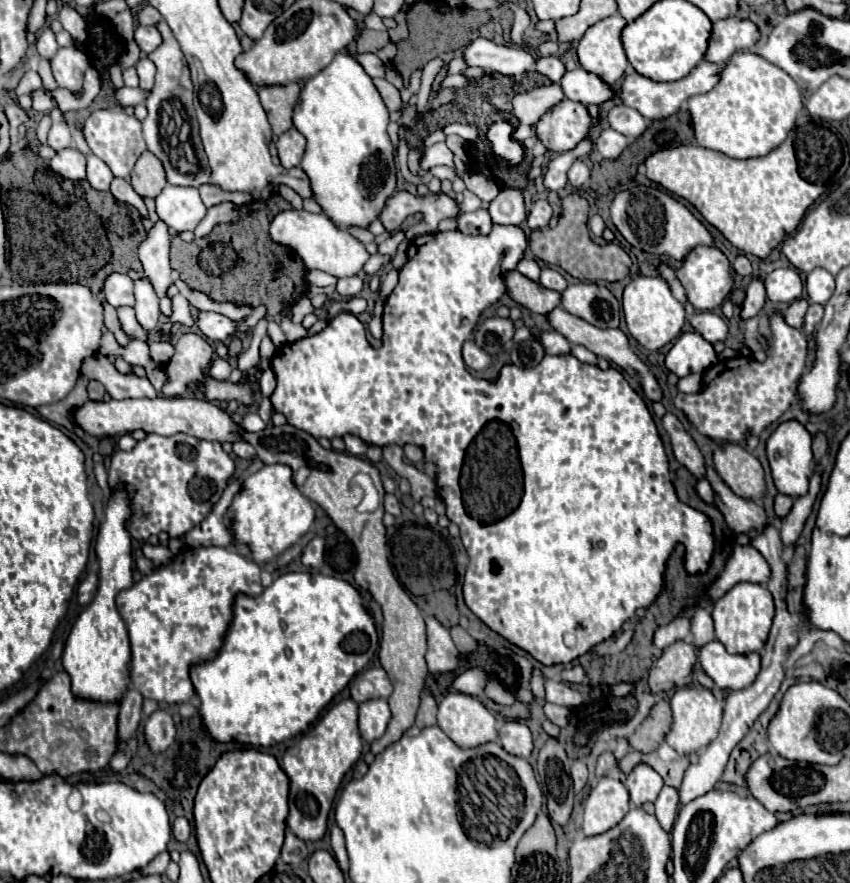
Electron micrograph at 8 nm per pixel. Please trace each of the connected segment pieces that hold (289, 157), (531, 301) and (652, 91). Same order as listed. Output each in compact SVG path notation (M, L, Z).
M293 127L277 139L277 149L279 149L281 165L285 169L297 167L303 159L303 153L305 153L305 137Z
M507 271L505 285L509 297L533 313L549 313L561 303L561 293L545 289L543 285L523 277L519 271Z
M701 61L687 77L683 77L679 81L669 81L669 83L657 83L647 77L639 77L639 73L635 73L635 71L627 71L623 77L621 89L619 89L619 97L621 97L623 105L637 109L645 119L665 119L665 117L673 115L681 107L681 103L687 101L689 97L711 91L719 81L721 69L723 69L723 65Z

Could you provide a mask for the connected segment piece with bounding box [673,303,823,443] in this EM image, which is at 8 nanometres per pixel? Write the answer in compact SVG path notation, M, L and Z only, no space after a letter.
M809 303L805 315L805 327L789 327L783 315L777 311L769 317L769 327L773 339L763 339L761 343L769 345L767 361L757 363L749 357L733 357L727 361L717 361L703 375L703 387L697 393L677 393L675 407L687 415L693 427L713 439L713 441L731 441L741 443L749 435L759 435L767 425L777 421L789 405L797 399L799 377L807 363L807 335L815 331L815 325L823 317L823 307Z

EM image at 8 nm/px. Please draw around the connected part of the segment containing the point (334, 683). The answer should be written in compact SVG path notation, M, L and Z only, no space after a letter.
M317 571L283 573L259 597L237 595L233 623L221 653L213 661L191 669L191 679L201 699L199 713L203 723L211 737L223 743L239 741L251 747L271 747L295 737L371 661L377 645L375 621L363 605L361 593L351 583Z

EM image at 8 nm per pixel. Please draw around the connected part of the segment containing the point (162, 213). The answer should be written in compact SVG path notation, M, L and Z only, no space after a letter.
M167 185L157 197L157 215L175 231L193 231L207 209L197 189Z

